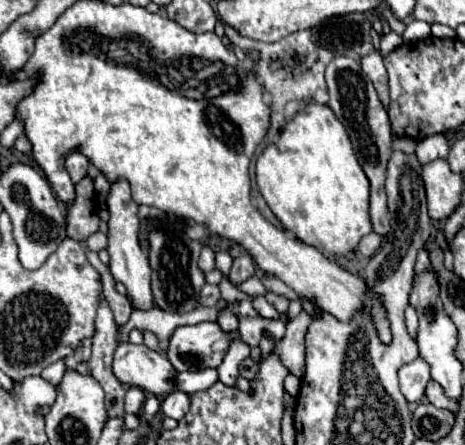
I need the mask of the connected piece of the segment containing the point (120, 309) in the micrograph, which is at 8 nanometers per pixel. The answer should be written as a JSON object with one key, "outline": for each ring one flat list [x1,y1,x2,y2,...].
{"outline":[[87,251,87,259,89,259,89,263,99,271,99,275,101,275,103,295,105,295,105,299,107,299,107,303,109,303,113,315,115,315,115,321,117,321,119,325,123,325,123,323,129,319,129,315,131,315,131,305,129,305,127,297,123,297,123,295,117,293,117,289,115,289,115,279,113,279,109,267,99,261,97,253]]}

